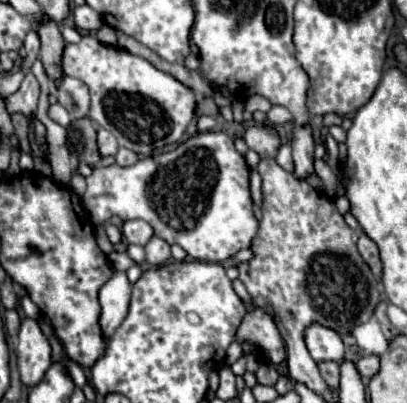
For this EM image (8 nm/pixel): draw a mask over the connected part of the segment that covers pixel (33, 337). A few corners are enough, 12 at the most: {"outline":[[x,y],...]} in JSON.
{"outline":[[34,319],[22,321],[18,371],[26,387],[42,381],[52,349]]}

